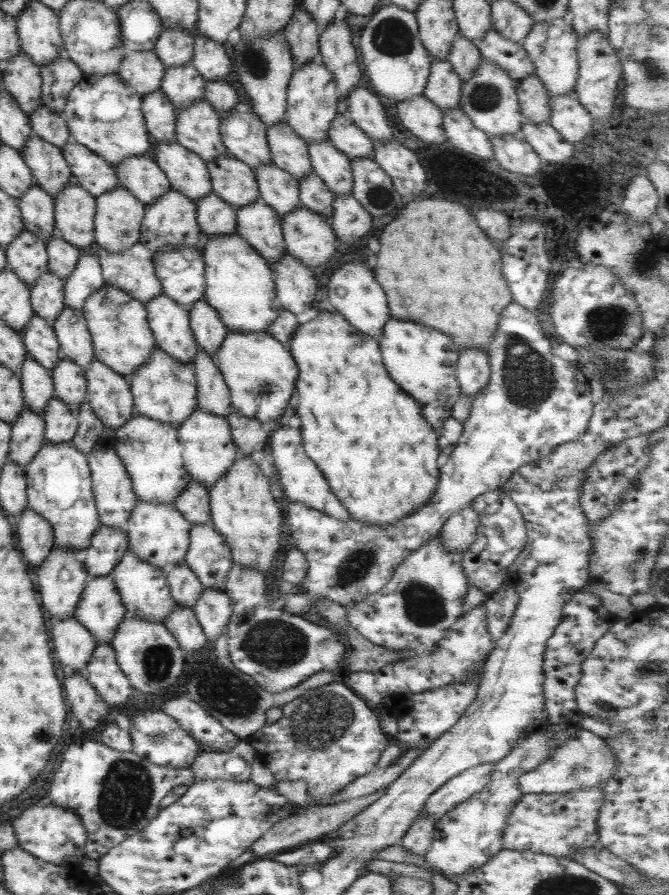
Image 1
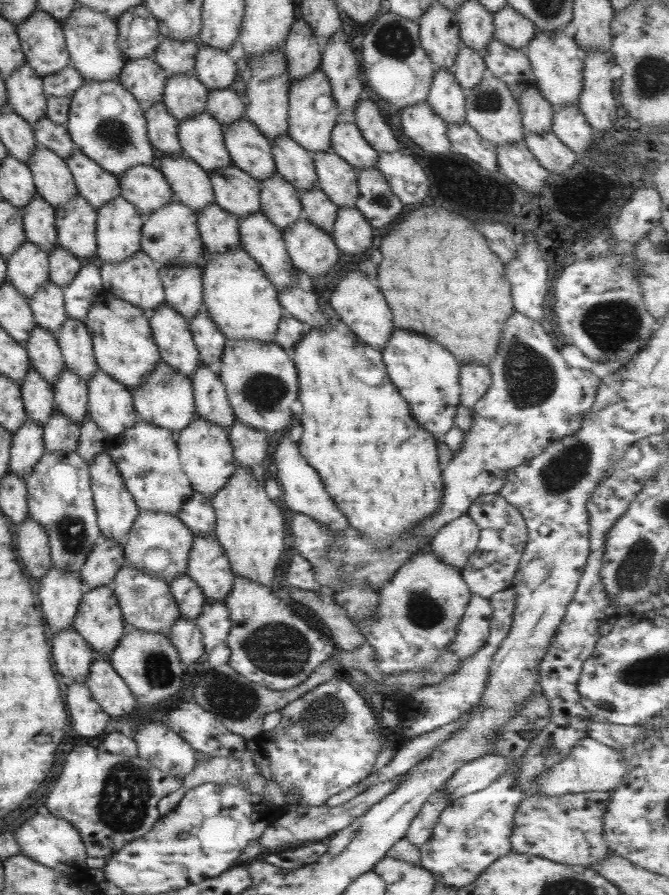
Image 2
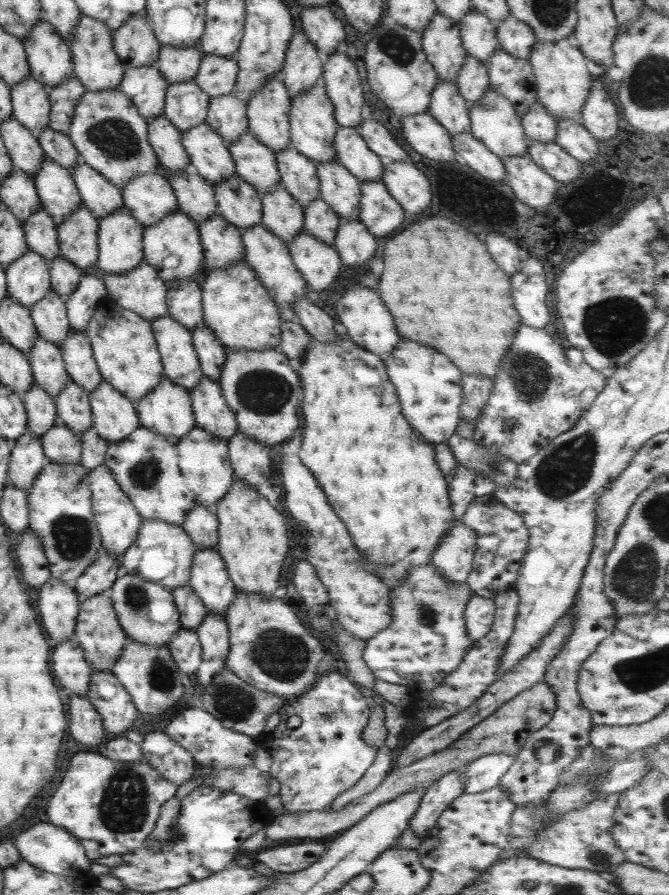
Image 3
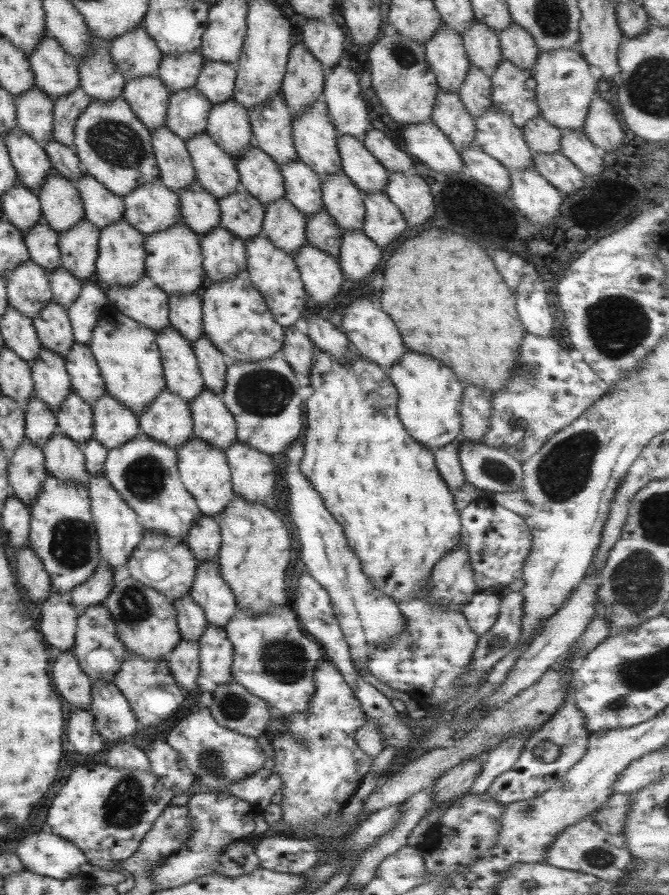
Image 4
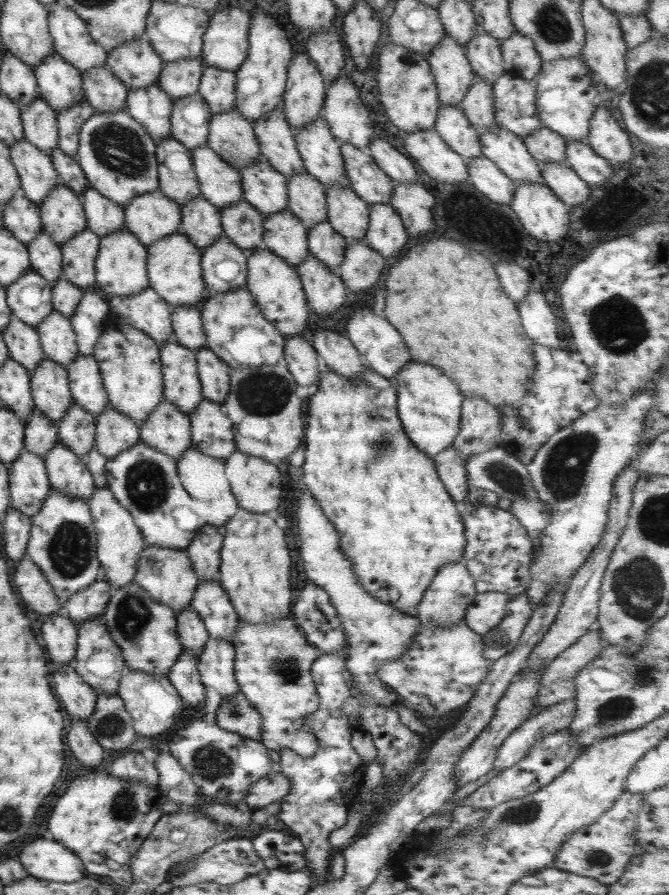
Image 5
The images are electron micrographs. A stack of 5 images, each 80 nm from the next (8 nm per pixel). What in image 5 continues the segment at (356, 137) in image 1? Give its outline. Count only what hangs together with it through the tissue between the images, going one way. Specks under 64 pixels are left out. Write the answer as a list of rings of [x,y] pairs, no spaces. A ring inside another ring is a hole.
[[[341,142],[343,172],[351,191],[369,205],[388,203],[394,182],[385,175],[375,161],[348,142]]]

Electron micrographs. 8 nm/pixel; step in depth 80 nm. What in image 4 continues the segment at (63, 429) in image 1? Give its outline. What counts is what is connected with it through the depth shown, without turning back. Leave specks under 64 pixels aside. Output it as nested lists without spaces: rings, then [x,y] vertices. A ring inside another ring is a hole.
[[[54,433],[46,440],[41,452],[44,457],[46,474],[61,480],[88,483],[88,473],[84,468],[81,444],[73,442],[64,434]]]

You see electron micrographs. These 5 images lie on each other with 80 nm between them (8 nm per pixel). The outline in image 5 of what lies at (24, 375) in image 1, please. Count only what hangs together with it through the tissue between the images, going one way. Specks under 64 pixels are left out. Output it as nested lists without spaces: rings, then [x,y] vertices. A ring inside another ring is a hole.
[[[34,408],[23,425],[23,449],[43,459],[58,440],[57,427],[58,421],[45,418]]]

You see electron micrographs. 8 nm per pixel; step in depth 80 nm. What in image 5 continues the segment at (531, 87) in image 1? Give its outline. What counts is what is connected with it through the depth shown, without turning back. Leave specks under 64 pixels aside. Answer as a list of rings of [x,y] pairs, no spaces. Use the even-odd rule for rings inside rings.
[[[540,126],[522,138],[527,152],[537,161],[564,162],[565,140],[557,133]]]

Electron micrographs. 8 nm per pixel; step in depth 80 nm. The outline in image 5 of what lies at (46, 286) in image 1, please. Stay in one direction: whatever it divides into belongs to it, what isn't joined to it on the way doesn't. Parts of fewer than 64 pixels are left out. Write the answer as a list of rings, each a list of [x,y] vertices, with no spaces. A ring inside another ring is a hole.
[[[53,310],[35,330],[44,358],[66,367],[78,354],[76,338],[69,319]]]

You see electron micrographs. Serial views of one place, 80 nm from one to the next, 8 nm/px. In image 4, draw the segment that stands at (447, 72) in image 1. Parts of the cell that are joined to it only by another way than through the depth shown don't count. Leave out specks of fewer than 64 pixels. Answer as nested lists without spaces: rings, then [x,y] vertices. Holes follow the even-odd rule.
[[[438,92],[429,118],[456,151],[474,142],[474,120],[455,92]]]

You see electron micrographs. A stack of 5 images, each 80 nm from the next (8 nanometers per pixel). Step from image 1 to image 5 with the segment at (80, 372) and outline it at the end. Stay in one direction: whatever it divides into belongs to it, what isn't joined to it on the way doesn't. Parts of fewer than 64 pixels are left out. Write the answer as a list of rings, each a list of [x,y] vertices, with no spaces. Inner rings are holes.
[[[72,402],[58,421],[58,442],[64,444],[77,457],[84,458],[94,447],[95,418]]]

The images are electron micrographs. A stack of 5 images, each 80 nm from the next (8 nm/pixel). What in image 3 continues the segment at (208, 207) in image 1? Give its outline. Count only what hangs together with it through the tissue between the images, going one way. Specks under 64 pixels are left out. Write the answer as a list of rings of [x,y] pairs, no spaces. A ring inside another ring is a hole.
[[[218,214],[196,225],[207,270],[225,268],[244,258],[240,229]]]

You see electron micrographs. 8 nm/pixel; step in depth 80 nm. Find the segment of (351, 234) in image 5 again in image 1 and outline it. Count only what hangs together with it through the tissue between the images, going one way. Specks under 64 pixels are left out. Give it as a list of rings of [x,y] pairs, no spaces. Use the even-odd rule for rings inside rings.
[[[328,139],[309,141],[306,145],[311,170],[333,194],[349,195],[351,191],[350,158],[339,152]]]

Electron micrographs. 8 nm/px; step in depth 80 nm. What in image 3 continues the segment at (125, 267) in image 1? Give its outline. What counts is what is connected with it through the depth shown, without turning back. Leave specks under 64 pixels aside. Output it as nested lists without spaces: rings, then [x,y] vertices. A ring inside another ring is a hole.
[[[144,259],[125,274],[101,274],[106,296],[120,308],[137,314],[151,322],[167,315],[165,295],[167,285],[157,276],[157,271]]]

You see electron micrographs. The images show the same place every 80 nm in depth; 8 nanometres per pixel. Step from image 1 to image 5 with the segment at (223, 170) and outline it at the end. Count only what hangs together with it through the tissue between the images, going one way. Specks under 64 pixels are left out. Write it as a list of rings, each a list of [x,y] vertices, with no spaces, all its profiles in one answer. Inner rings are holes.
[[[241,198],[219,212],[222,234],[237,249],[248,253],[260,245],[264,218],[245,199]]]

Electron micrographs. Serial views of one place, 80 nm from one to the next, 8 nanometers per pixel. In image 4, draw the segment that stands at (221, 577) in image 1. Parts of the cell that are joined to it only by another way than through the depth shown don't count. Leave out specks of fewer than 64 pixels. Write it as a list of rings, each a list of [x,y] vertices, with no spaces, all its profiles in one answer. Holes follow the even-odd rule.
[[[215,559],[199,560],[188,595],[201,607],[206,624],[220,626],[223,629],[237,607],[233,593],[219,576]]]

